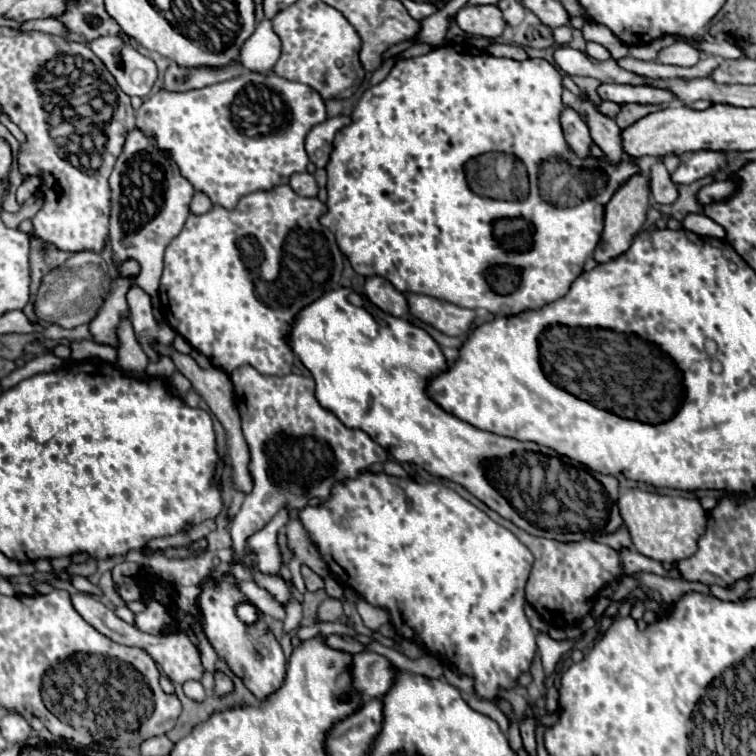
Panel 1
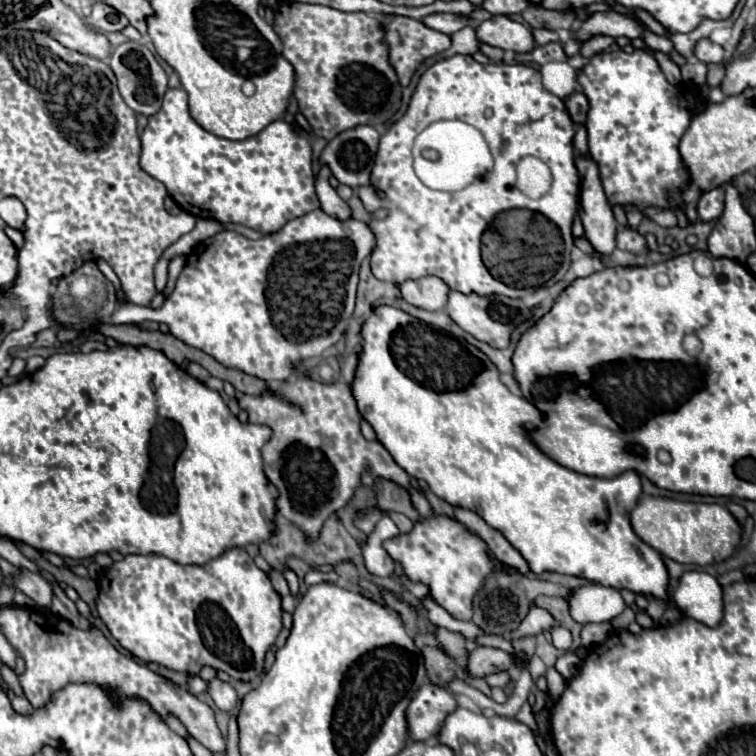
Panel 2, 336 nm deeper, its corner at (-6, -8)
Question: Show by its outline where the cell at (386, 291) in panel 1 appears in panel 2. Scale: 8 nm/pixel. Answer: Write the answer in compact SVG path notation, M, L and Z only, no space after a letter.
M436 276L406 280L400 284L400 298L422 310L442 310L450 288Z

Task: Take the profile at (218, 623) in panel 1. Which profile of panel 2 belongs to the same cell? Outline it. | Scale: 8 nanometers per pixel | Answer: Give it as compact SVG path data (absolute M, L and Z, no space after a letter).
M228 548L204 566L184 566L158 554L124 556L124 560L110 566L106 582L104 576L98 580L98 588L98 614L122 648L144 662L158 662L190 676L208 664L234 680L258 684L264 676L264 656L282 630L280 594L272 588L268 574L254 564L244 548Z

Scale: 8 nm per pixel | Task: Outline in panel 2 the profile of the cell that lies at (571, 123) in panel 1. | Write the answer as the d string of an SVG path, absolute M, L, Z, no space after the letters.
M578 156L576 168L582 178L580 188L580 208L578 216L584 224L586 238L592 242L594 250L610 256L616 248L616 218L608 198L604 198L604 188L600 186L598 166L590 156Z

